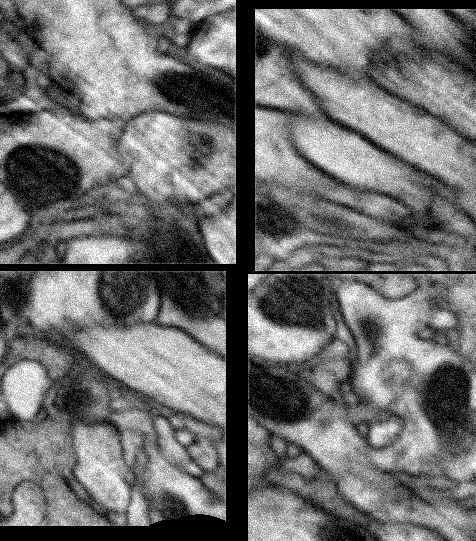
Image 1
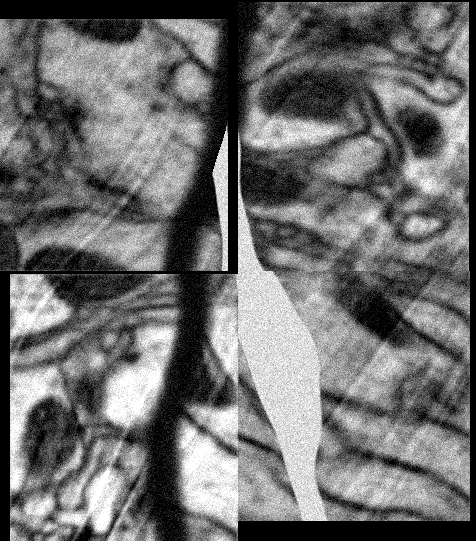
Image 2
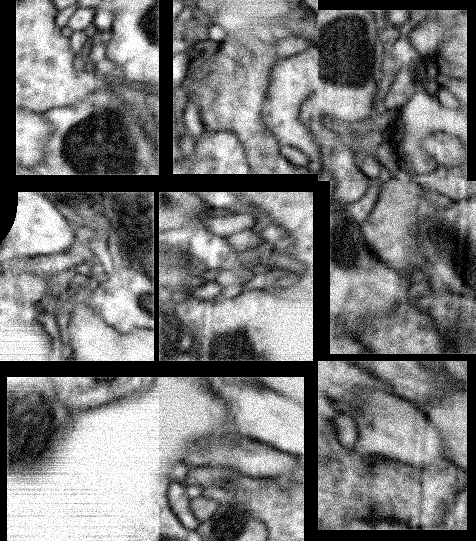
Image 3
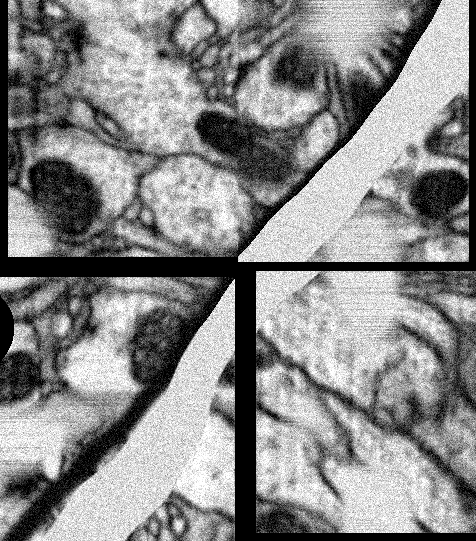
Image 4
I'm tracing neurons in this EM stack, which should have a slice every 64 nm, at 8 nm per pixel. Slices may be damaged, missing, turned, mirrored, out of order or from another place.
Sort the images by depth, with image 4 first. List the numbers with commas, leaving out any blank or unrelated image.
4, 2, 1, 3

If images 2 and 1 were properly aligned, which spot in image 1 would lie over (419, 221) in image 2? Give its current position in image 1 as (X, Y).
(379, 428)

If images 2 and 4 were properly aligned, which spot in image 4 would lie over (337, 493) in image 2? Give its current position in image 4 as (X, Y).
(330, 480)

